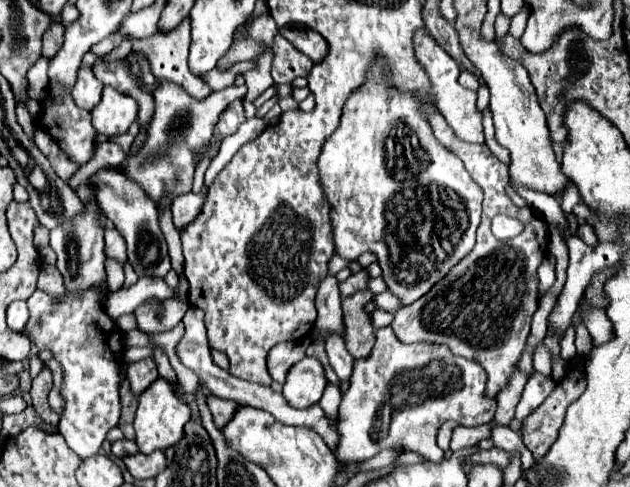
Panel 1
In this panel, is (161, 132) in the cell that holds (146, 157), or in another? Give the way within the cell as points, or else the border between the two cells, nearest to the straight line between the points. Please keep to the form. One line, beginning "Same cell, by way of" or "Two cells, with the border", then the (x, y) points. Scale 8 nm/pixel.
Same cell, by way of (153, 145)

